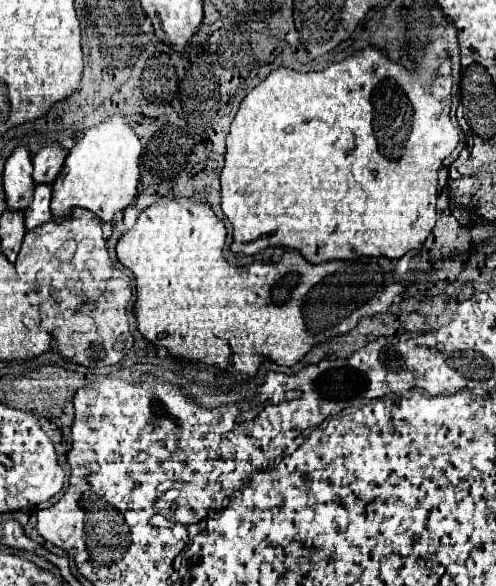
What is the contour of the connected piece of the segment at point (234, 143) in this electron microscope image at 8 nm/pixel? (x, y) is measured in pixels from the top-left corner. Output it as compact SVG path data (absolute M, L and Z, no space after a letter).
M367 47L339 63L331 63L321 71L295 71L291 67L279 67L271 71L247 97L239 103L237 115L227 135L225 167L221 171L221 207L225 217L233 225L231 251L239 255L255 255L267 245L283 245L297 249L311 263L325 263L333 259L357 259L357 257L403 257L409 249L419 249L425 237L431 233L437 215L437 171L443 159L457 147L459 131L449 119L451 109L451 59L443 57L433 77L427 81L417 69L403 67L391 61L381 49Z

